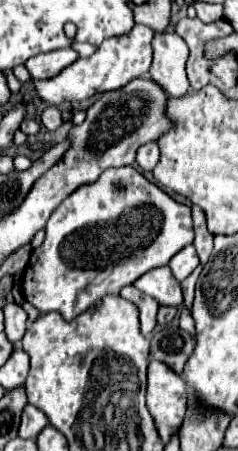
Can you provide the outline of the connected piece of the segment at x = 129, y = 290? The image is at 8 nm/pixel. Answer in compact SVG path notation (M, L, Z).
M124 286L120 290L120 296L126 298L126 300L130 300L130 302L134 302L138 306L138 310L140 310L140 330L142 330L144 336L148 336L154 330L154 326L156 326L158 302L154 298L146 296L144 292L136 290L134 286Z

